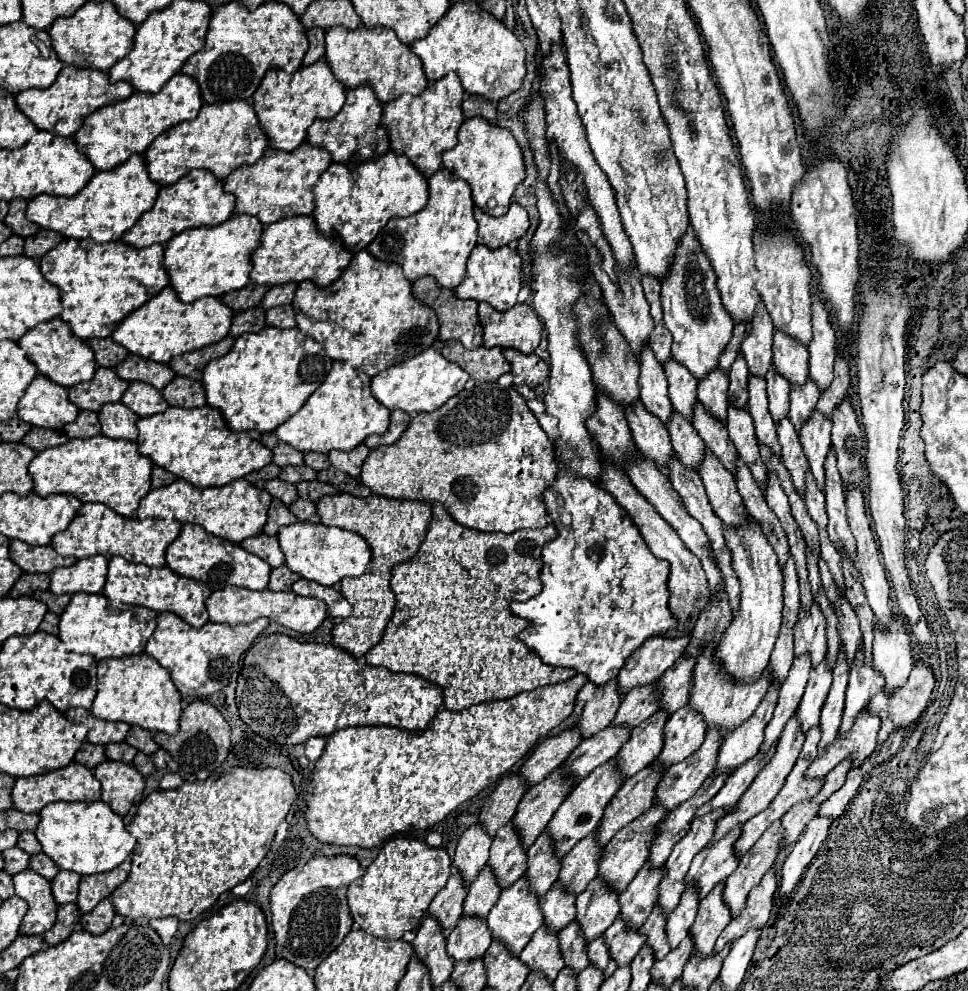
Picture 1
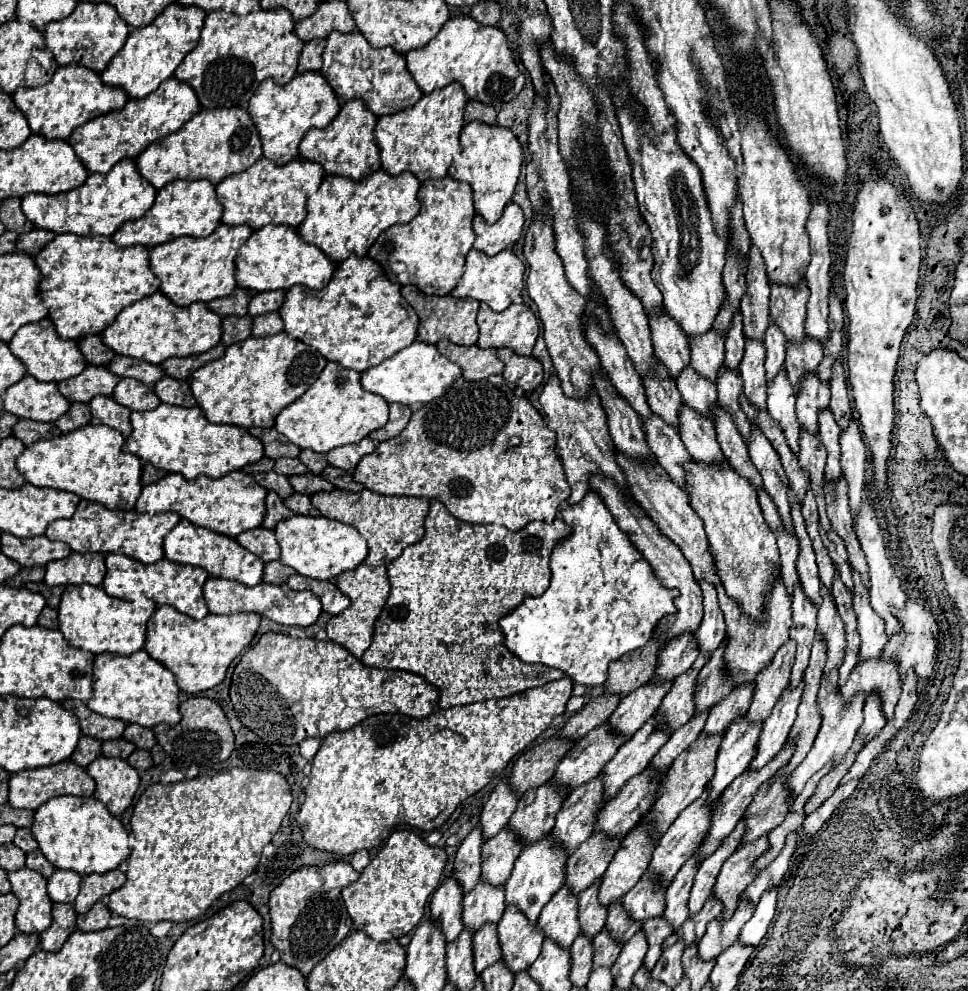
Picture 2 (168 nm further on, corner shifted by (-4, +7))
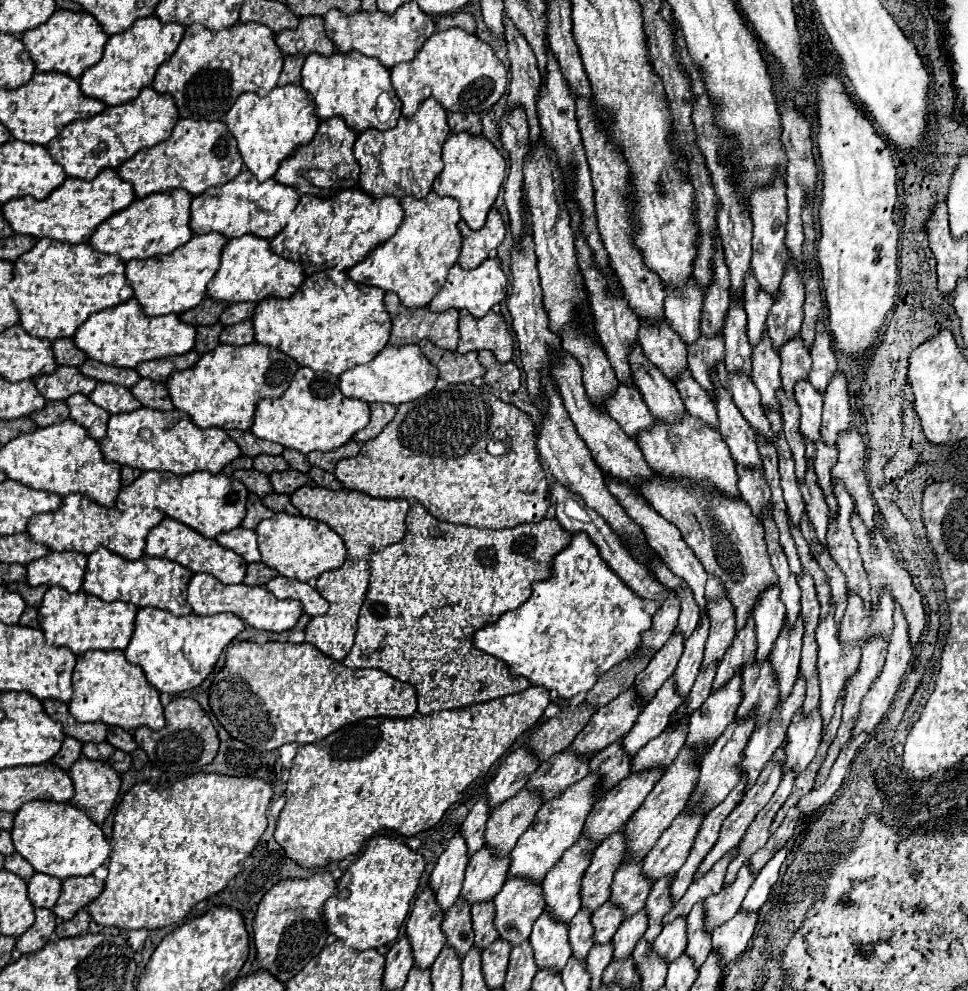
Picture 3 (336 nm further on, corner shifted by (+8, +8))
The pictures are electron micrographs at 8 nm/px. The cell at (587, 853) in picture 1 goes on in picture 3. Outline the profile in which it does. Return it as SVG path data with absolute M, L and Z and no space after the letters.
M684 716L678 722L670 722L668 728L656 736L656 740L650 740L644 748L640 748L638 754L634 754L632 770L642 772L648 768L668 768L672 760L678 756L680 748L686 742L688 734L688 716Z

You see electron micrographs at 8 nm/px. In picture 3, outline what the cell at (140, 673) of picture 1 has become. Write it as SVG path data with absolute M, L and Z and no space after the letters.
M90 650L80 654L72 674L72 688L74 696L68 702L68 710L78 722L104 722L124 730L136 730L140 726L160 730L164 726L158 692L146 682L142 668L132 666L124 658L122 650Z

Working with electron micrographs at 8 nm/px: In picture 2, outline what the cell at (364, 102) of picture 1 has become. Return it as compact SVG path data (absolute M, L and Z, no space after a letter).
M350 99L342 105L336 119L324 129L310 129L300 143L300 157L318 161L326 173L346 175L350 179L362 179L382 167L380 149L374 141L374 127L378 117L360 101Z

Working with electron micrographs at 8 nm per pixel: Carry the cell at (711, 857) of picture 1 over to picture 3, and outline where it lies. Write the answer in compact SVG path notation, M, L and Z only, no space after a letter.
M802 708L796 710L786 738L788 760L784 764L784 772L792 768L796 774L800 774L800 770L804 770L812 762L822 740L822 728L824 724L820 716L820 708L812 710L810 714L804 714Z

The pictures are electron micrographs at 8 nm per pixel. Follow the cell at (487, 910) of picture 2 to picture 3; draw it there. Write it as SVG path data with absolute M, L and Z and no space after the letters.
M486 846L474 852L466 868L462 898L468 900L470 904L492 900L500 892L506 880L506 874L510 868L508 860L510 860L510 854L500 856L492 852L492 848L486 848Z

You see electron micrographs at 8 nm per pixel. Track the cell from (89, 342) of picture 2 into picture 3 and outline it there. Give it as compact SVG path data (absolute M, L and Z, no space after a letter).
M60 338L60 340L52 342L52 350L54 350L56 364L60 364L60 366L76 366L78 368L86 360L84 352L80 352L74 346L72 338Z

